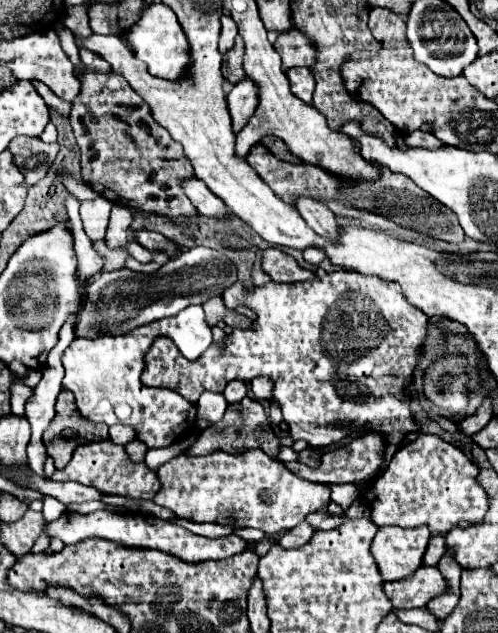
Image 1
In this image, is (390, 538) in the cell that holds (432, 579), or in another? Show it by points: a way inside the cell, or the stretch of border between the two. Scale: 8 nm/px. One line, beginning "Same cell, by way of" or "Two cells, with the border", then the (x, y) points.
Two cells, with the border (384, 582), (402, 581), (415, 573), (422, 565)

